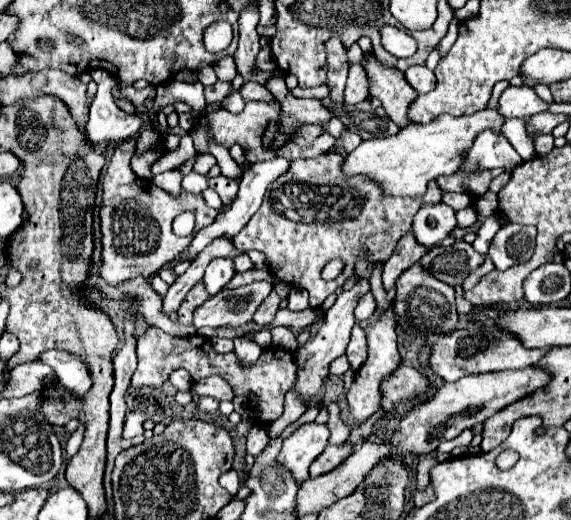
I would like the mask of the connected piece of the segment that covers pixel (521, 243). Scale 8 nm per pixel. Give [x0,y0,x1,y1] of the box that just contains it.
[489,224,535,270]

